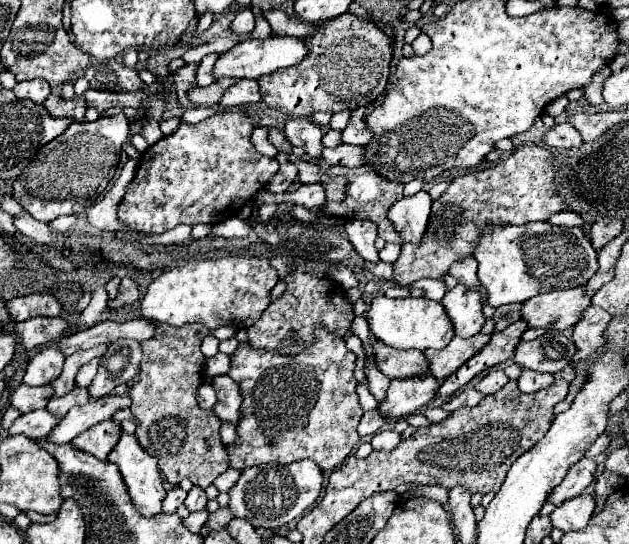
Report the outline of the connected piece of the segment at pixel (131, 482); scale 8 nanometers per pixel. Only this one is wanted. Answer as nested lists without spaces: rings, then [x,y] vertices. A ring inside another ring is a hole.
[[[122,431],[120,441],[106,457],[106,461],[118,465],[124,483],[128,485],[130,497],[134,505],[138,505],[140,513],[146,517],[160,513],[160,503],[166,495],[166,489],[162,485],[154,457],[144,453],[134,435]]]

